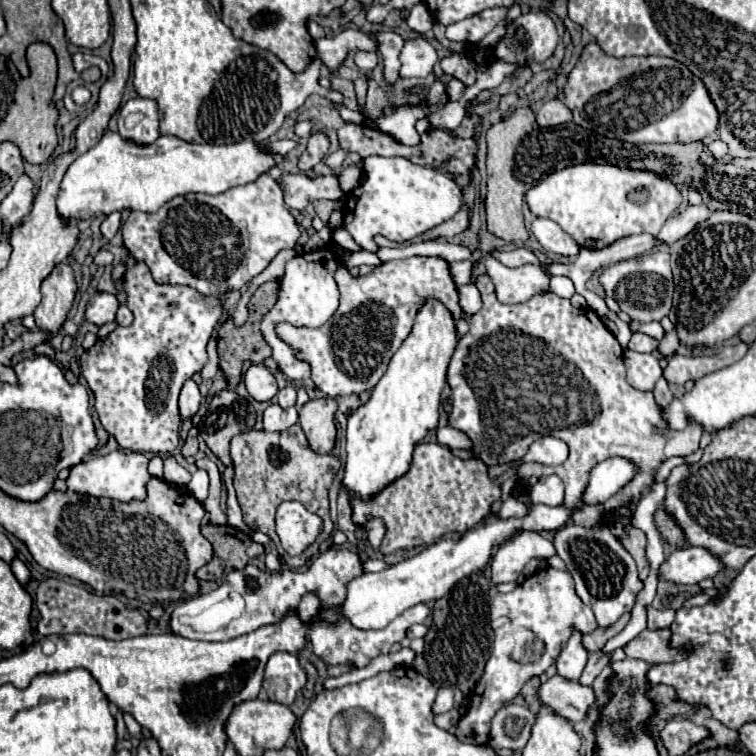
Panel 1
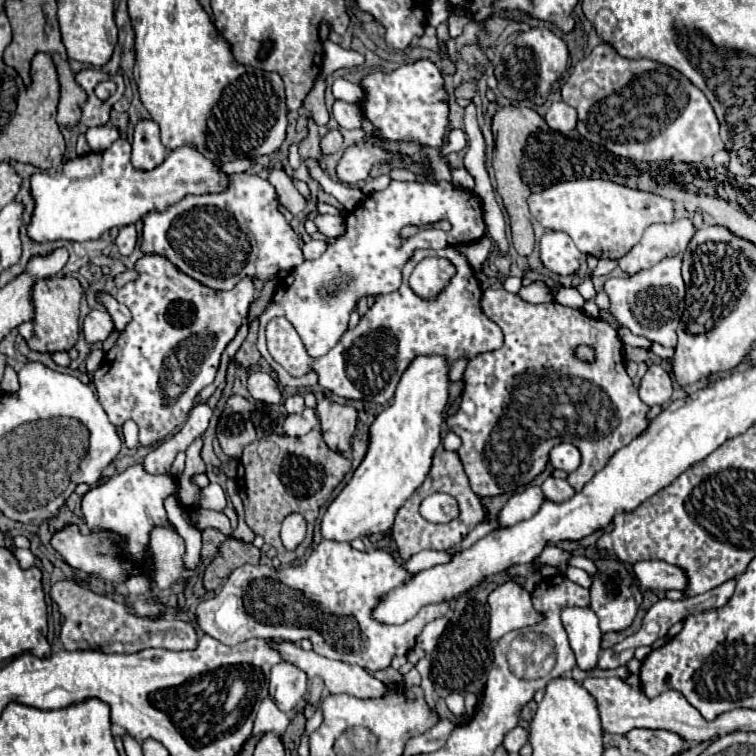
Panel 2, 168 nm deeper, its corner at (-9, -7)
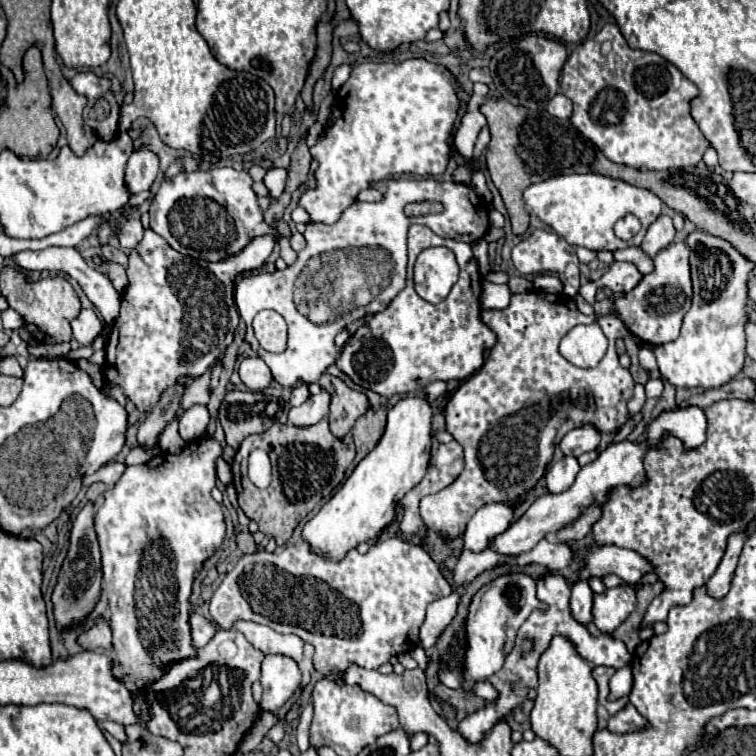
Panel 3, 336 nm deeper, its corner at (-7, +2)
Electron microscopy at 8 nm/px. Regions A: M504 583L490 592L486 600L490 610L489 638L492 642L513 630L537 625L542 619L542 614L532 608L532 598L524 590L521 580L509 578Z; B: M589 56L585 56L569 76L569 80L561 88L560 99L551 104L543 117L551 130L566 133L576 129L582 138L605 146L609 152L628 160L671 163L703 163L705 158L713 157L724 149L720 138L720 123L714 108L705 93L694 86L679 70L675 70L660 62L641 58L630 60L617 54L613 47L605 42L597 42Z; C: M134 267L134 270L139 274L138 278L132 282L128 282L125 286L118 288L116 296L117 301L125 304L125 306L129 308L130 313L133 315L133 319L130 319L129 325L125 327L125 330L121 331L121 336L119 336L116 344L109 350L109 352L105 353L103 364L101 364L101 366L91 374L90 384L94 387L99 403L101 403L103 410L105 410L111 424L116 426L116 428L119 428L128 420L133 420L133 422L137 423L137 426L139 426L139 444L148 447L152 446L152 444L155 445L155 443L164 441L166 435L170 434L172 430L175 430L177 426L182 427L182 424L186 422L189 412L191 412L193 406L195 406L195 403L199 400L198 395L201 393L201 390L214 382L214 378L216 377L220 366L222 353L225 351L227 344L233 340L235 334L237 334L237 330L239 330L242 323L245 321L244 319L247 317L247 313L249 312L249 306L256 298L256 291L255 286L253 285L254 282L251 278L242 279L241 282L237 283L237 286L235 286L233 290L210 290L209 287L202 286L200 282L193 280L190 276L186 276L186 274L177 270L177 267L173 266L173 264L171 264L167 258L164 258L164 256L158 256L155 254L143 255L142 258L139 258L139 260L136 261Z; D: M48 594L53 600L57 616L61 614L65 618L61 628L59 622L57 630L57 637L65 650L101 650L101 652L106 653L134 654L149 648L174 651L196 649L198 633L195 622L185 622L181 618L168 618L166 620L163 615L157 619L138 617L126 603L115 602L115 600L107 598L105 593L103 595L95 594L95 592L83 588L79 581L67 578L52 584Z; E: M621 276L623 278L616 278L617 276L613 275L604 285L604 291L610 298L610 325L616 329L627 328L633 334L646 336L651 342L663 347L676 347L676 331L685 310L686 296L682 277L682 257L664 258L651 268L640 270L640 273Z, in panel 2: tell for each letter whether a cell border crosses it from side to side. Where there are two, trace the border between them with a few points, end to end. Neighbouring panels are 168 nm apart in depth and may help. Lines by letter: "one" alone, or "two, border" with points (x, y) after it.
A: one
B: two, border (560, 99), (576, 111), (576, 128)
C: one
D: one
E: one

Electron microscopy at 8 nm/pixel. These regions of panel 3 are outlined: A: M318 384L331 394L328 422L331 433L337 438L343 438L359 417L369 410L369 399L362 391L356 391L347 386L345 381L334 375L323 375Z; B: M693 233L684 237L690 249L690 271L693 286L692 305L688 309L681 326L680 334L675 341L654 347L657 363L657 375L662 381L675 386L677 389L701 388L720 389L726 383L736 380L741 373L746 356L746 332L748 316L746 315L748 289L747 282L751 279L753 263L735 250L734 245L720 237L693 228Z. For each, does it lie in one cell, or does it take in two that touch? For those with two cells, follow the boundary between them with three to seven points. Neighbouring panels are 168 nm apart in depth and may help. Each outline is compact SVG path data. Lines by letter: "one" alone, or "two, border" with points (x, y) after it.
A: one
B: one

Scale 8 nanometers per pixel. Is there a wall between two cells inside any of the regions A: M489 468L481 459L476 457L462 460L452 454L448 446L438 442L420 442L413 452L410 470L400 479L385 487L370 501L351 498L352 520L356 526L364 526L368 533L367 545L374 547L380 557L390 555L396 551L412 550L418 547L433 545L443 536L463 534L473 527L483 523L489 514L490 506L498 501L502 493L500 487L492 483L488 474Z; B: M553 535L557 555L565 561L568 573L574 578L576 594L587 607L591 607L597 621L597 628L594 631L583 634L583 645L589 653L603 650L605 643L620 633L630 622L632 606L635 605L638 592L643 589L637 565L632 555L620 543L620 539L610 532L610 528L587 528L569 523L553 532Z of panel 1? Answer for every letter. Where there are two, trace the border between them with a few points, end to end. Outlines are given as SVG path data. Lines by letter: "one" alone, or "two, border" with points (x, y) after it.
A: two, border (364, 526), (370, 516), (380, 517), (384, 521), (386, 529), (377, 552)
B: two, border (630, 612), (624, 612), (607, 627), (597, 626)

